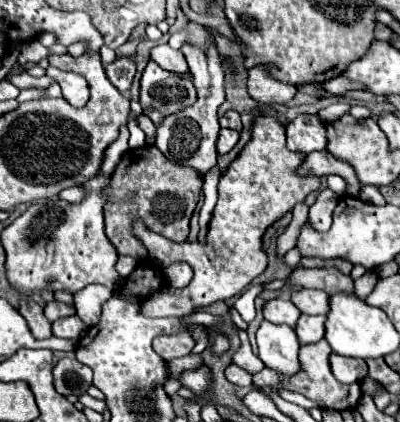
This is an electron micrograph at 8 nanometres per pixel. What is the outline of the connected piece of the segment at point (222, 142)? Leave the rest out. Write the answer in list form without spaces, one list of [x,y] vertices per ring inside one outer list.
[[[221,129],[219,139],[217,139],[217,151],[219,151],[219,155],[229,153],[237,145],[237,141],[239,141],[239,133],[237,131],[233,131],[233,129]]]

